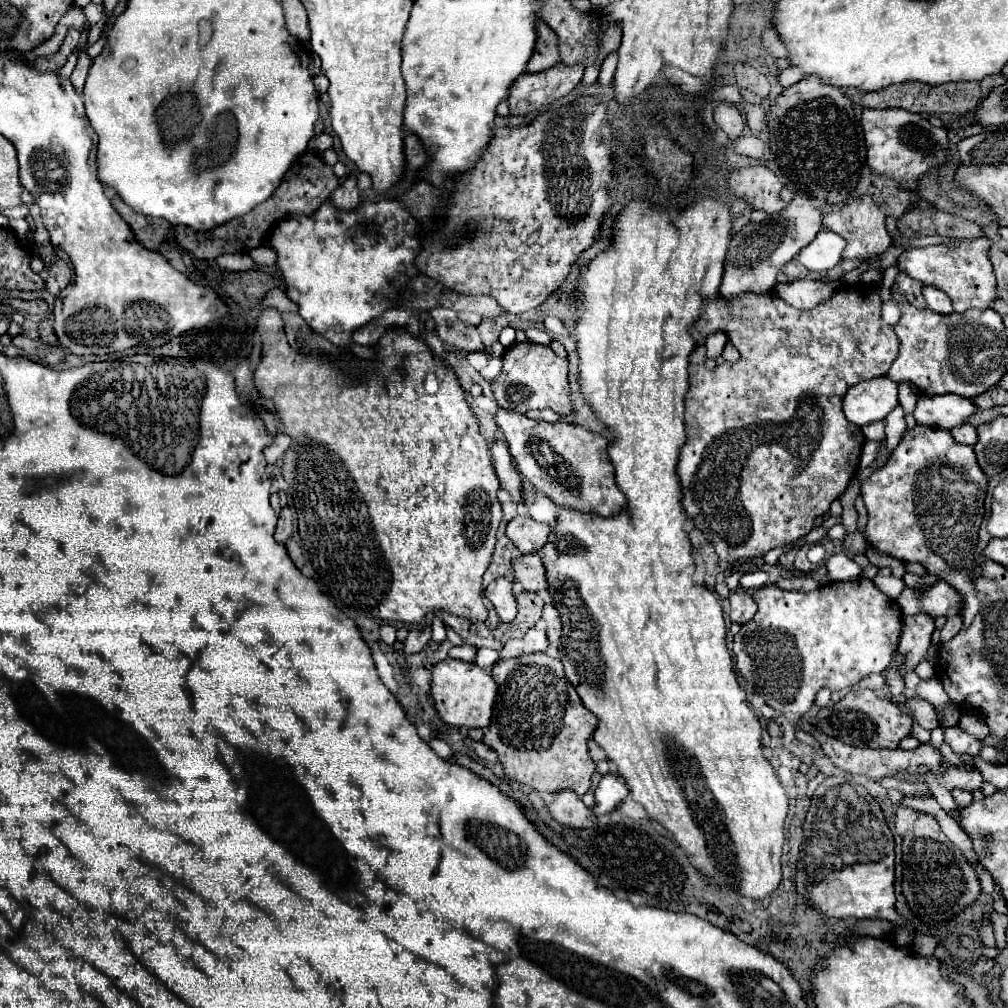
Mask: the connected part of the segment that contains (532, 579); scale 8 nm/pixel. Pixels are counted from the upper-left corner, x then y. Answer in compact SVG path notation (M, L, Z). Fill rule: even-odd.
M538 552L514 558L510 570L512 570L514 582L522 584L522 588L528 592L548 588L546 578L544 578L544 564L542 564L542 558Z

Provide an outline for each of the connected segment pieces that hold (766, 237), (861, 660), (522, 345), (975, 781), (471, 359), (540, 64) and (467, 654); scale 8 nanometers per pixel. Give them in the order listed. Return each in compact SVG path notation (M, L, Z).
M800 190L796 192L796 196L792 198L786 210L762 222L762 226L770 226L770 228L762 228L762 226L758 228L758 222L750 222L740 232L736 232L732 236L732 242L726 254L720 296L730 300L746 292L754 292L754 294L770 292L776 284L776 276L780 268L786 262L790 262L800 252L800 248L804 248L820 232L822 206L824 204L820 200L814 200L812 196L806 196L806 192Z
M864 576L848 582L828 582L814 592L786 592L776 584L766 584L756 588L752 596L758 604L758 612L748 624L742 624L734 636L734 666L744 680L754 686L754 692L764 696L766 704L782 714L806 714L814 704L816 692L824 686L838 690L856 684L872 672L884 672L898 648L902 612L896 602Z
M516 342L506 348L502 356L502 372L492 382L492 392L496 402L504 410L514 410L524 414L526 410L550 408L562 418L570 414L568 404L568 360L556 356L550 346L534 342Z
M950 766L948 774L946 774L946 788L952 790L952 788L962 788L962 790L978 790L980 786L984 784L984 778L980 776L980 772L976 772L976 768L968 768L968 766L962 766L962 768L956 768L956 766Z
M480 350L480 352L470 352L470 354L466 354L466 360L468 360L468 364L470 364L474 370L482 370L482 368L488 364L488 354L486 354L484 350Z
M538 20L536 32L538 32L536 50L534 50L534 56L530 58L530 62L526 66L526 72L544 72L544 70L548 70L560 62L558 38L556 38L554 30L548 24L544 24L542 20Z
M468 644L448 650L448 658L456 658L456 660L464 660L464 662L474 662L474 654L476 654L476 648L468 646Z

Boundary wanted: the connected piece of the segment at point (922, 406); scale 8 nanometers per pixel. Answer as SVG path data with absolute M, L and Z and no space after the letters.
M922 394L916 402L914 418L922 426L948 430L954 426L962 426L972 412L976 412L976 406L968 398L962 398L958 394Z

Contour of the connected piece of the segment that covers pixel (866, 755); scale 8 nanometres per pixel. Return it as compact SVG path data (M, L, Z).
M804 724L804 730L810 732L822 746L824 754L834 762L834 766L846 770L846 772L852 772L852 774L864 774L872 780L880 780L884 776L892 776L896 772L902 772L902 770L910 770L910 772L936 772L936 774L942 774L942 768L940 768L940 752L934 750L930 744L920 744L916 750L874 750L874 748L856 748L856 746L848 746L848 744L842 744L840 740L832 740L816 730L812 730L810 724Z

